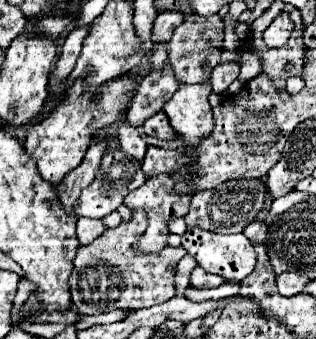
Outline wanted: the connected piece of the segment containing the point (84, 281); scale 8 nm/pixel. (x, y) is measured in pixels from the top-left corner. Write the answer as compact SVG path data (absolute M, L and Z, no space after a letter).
M138 208L133 211L130 220L120 222L116 228L108 228L94 242L78 246L78 254L74 258L74 272L70 276L70 292L72 302L80 314L104 314L114 308L138 310L162 304L176 296L176 264L186 256L186 252L182 246L166 246L158 254L132 252L130 246L145 232L147 226L147 215Z

